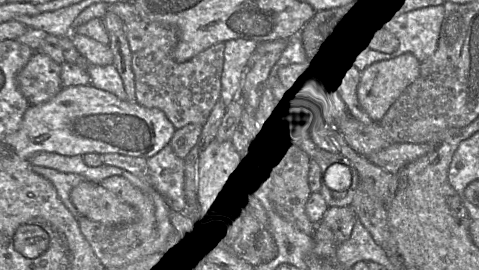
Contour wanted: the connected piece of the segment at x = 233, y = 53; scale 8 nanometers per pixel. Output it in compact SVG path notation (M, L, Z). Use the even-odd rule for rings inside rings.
M235 39L225 43L224 67L221 77L221 99L228 107L241 96L249 59L258 46L253 40Z

